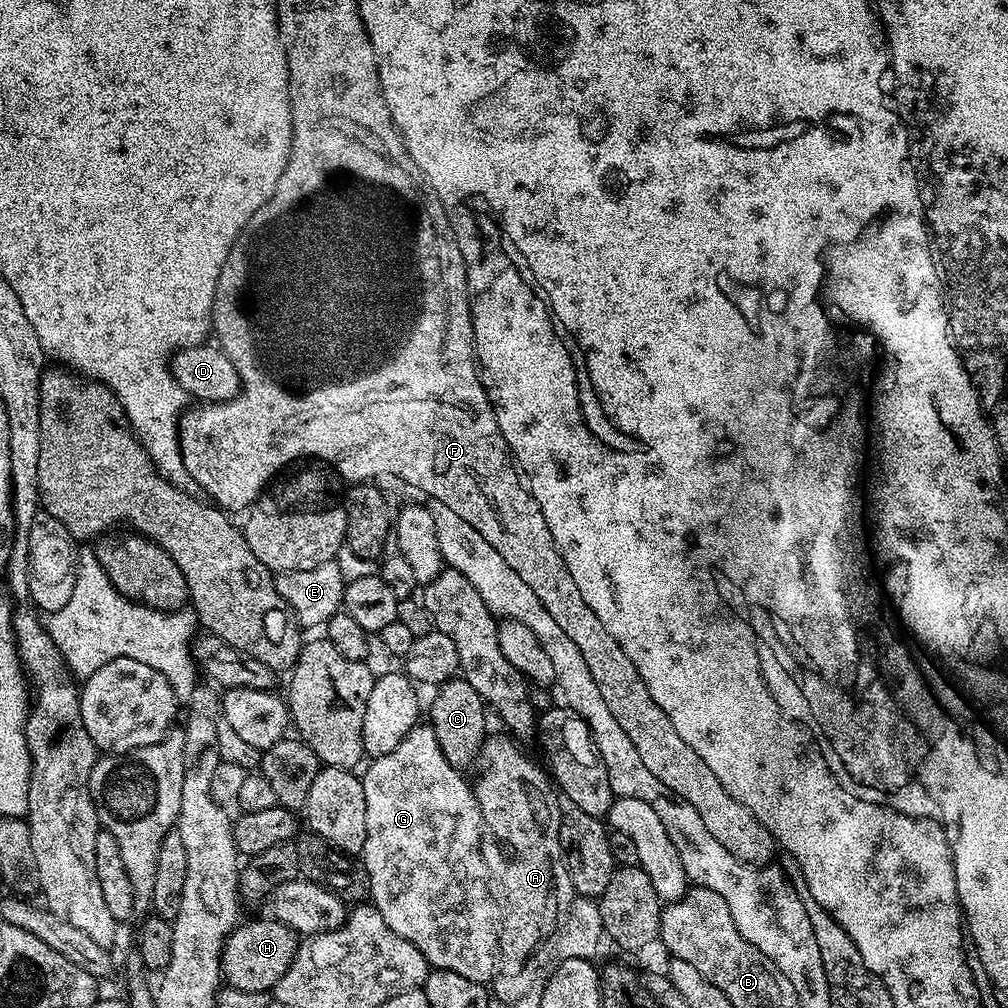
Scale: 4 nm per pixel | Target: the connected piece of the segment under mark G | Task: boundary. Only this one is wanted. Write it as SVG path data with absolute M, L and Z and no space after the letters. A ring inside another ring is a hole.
M420 722L415 728L398 742L395 750L390 754L375 757L372 764L365 772L362 772L364 781L364 793L366 794L366 846L362 853L362 871L368 876L368 894L373 908L386 918L386 926L394 930L394 934L402 934L406 942L418 946L418 950L428 959L433 969L441 972L453 972L462 974L462 978L470 978L470 982L478 982L487 985L496 974L496 966L500 955L500 930L498 927L498 913L496 904L488 890L488 867L484 864L482 850L480 849L480 807L476 801L476 794L471 783L464 781L465 773L461 769L450 766L446 762L446 754L438 746L438 738L434 734L431 723Z

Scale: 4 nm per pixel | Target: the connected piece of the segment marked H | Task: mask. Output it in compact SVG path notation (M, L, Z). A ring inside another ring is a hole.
M271 918L263 919L252 920L249 924L244 924L244 922L237 923L228 939L224 941L222 976L226 981L227 987L246 990L247 992L272 992L277 982L282 978L282 974L286 974L286 970L290 966L298 947L297 933L286 927L282 922Z

